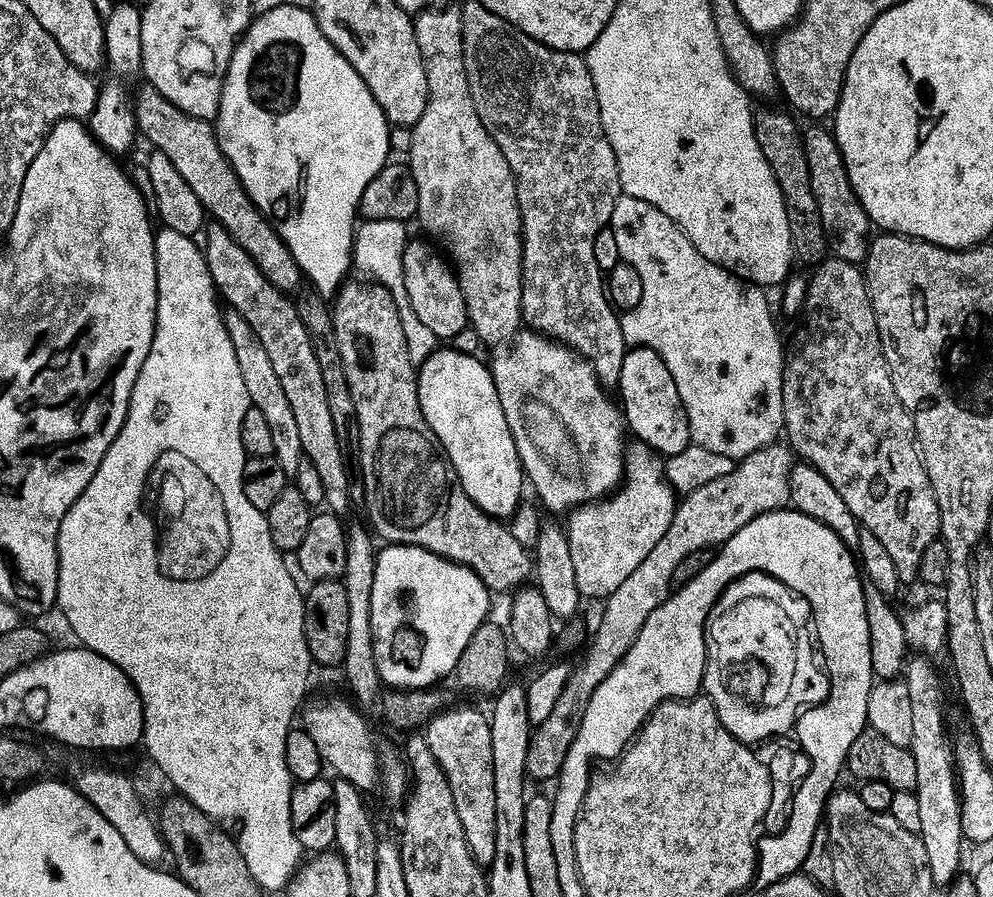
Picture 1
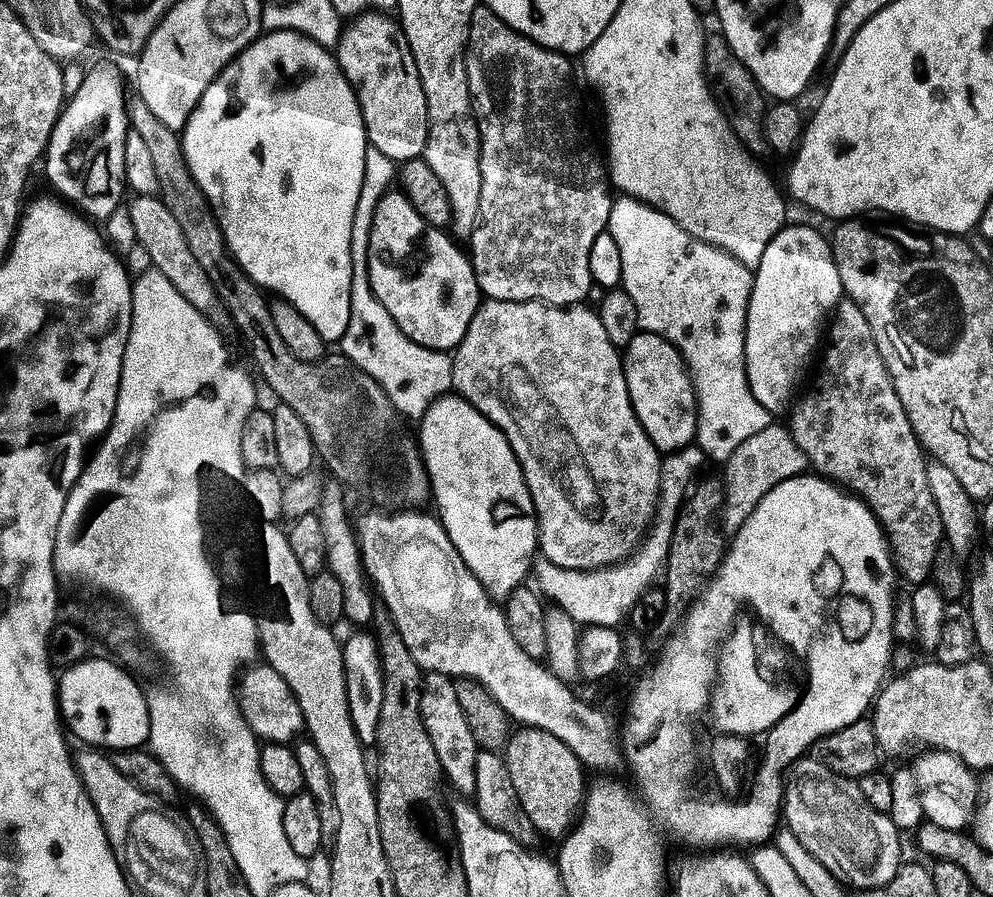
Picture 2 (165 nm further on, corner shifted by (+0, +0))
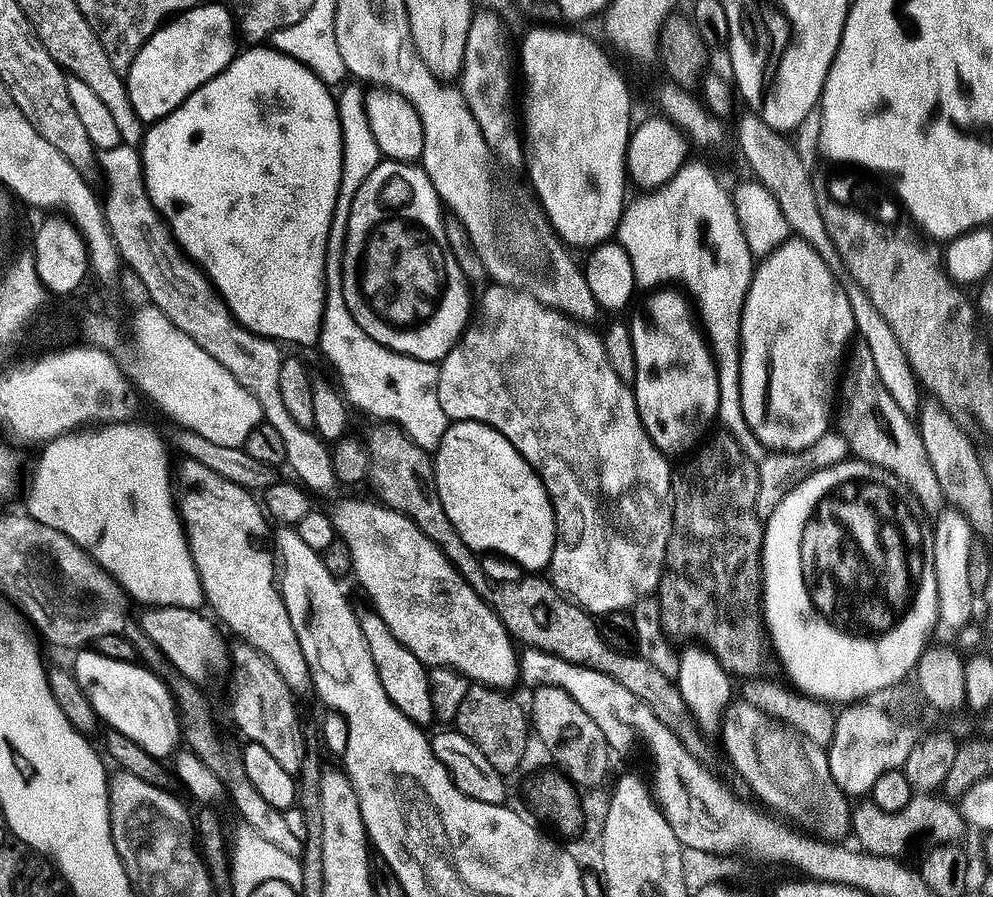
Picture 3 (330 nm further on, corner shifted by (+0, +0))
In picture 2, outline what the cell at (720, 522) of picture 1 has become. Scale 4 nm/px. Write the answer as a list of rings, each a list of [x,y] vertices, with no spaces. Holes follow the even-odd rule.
[[[774,422],[762,434],[754,434],[754,438],[746,438],[738,450],[723,465],[724,476],[724,506],[720,513],[720,524],[723,531],[735,534],[742,530],[742,526],[758,510],[762,498],[770,494],[782,482],[796,480],[809,471],[810,465],[806,454],[798,450],[798,442],[794,442],[791,431],[787,427],[779,428]]]

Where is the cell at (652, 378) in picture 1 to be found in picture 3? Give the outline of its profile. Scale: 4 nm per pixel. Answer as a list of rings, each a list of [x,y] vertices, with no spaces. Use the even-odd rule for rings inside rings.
[[[656,290],[651,296],[652,301],[641,312],[633,311],[630,319],[634,358],[638,358],[634,385],[638,414],[646,434],[661,452],[691,453],[705,439],[704,431],[717,423],[720,371],[716,369],[716,359],[712,357],[703,331],[694,323],[694,312],[685,293]]]

